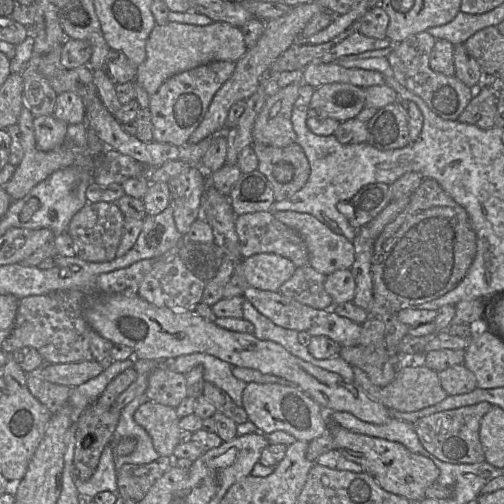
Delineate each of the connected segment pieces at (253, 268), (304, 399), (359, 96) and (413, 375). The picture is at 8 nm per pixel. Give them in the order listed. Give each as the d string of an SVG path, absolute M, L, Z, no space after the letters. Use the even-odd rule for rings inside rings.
M260 253L244 258L236 265L230 282L223 290L223 298L242 296L247 287L279 291L295 269L290 259L274 253Z
M250 382L242 393L242 407L248 415L248 420L265 435L285 431L297 440L310 442L328 431L327 412L294 385Z
M342 82L327 83L315 88L308 118L333 118L344 122L355 118L364 106L364 88Z
M413 359L401 365L396 372L394 379L386 386L374 385L368 375L360 368L353 366L354 381L372 399L380 402L388 409L401 412L412 412L439 403L447 397L447 393L442 388L438 372L426 367L421 361Z

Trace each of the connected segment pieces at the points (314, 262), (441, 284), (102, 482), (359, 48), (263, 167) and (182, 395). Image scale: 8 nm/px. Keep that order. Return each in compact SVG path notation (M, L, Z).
M291 210L275 211L277 220L291 227L304 239L309 252L309 264L328 275L350 269L355 261L355 247L343 235L335 233L311 214Z
M424 178L411 194L410 202L375 240L371 273L373 299L367 309L370 316L396 314L404 308L429 302L454 289L466 275L477 252L477 236L464 207L451 198L432 178Z
M107 445L103 449L99 464L90 479L86 481L79 479L78 476L76 475L75 469L74 482L79 494L85 497L93 498L96 494L103 491L117 493L118 491L117 471L115 470L112 447Z
M358 30L353 32L343 41L332 47L326 54L324 54L318 62L332 63L336 59L348 56L361 54L370 50L379 50L386 48L393 43L387 37L385 39L376 39L364 36Z
M253 142L258 158L258 170L270 182L275 201L289 199L307 182L310 164L296 142L286 147L274 147Z
M158 366L149 375L145 394L149 401L176 408L188 397L185 375Z

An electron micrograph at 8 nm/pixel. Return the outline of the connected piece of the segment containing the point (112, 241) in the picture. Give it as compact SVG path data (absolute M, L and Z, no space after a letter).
M88 202L72 217L67 229L75 243L77 256L87 262L108 262L115 259L124 233L124 220L117 203Z

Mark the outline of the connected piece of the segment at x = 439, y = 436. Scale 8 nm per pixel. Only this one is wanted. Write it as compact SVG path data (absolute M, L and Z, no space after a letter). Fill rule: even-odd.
M486 401L460 408L444 410L419 418L414 422L414 429L422 446L439 460L452 464L474 464L485 461L485 454L480 442L480 422L491 409Z

